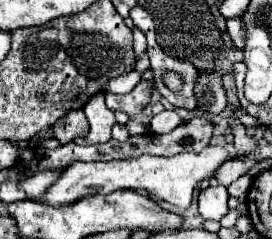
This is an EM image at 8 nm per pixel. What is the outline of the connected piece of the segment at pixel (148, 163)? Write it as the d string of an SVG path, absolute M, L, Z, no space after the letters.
M210 143L200 153L178 153L172 157L158 157L158 155L140 155L132 159L118 159L106 163L72 163L63 171L60 178L35 201L52 206L68 205L80 195L94 195L94 193L110 193L116 189L146 189L154 191L156 199L168 201L180 209L188 209L192 203L192 193L196 185L204 179L212 179L218 167L230 159L246 159L246 155L232 155L226 151L224 145Z

